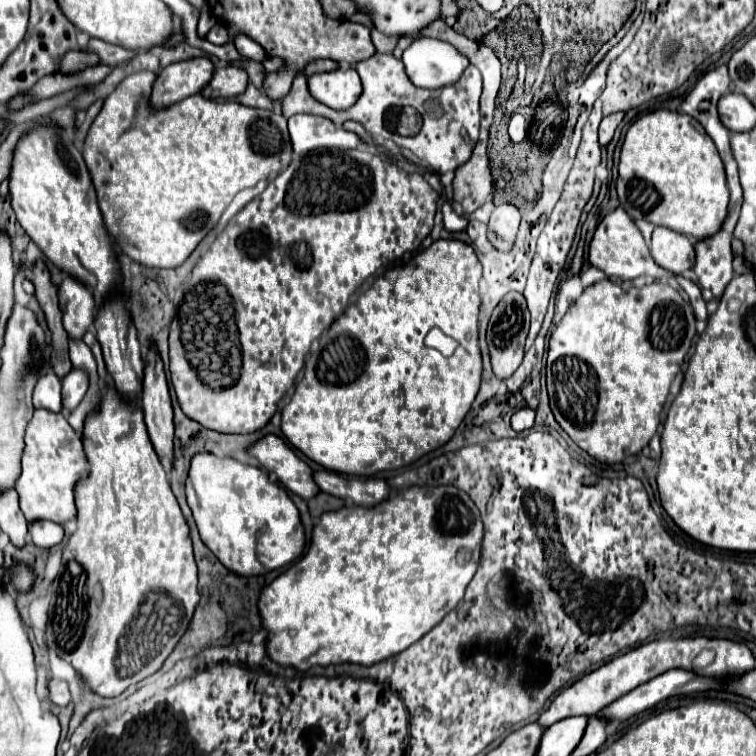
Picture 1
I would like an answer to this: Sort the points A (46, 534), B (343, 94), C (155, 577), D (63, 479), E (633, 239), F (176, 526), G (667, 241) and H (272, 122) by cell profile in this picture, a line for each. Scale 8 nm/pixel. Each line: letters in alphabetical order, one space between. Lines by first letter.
A
B
C F
D
E
G
H

